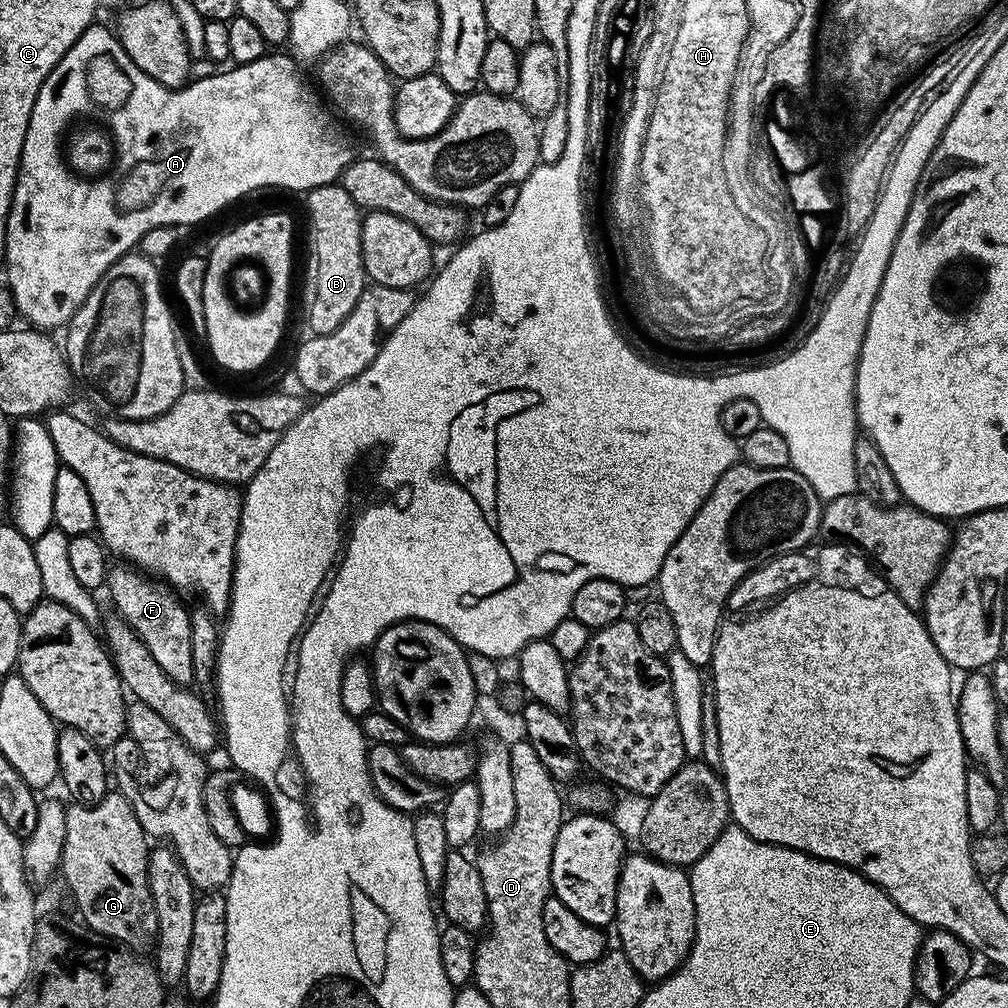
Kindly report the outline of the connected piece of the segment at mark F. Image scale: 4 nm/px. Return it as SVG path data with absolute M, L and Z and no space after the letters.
M113 567L109 571L106 581L106 592L112 595L112 600L116 603L117 610L121 612L117 613L126 618L126 623L132 627L136 637L144 643L146 650L150 650L150 654L154 654L154 662L158 662L158 666L162 666L162 670L175 684L181 686L191 685L194 680L194 673L192 670L192 617L189 609L184 609L183 602L179 600L181 597L159 579L152 579L135 567L123 567Z

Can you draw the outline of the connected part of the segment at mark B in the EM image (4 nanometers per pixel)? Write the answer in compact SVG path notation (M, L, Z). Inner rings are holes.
M333 182L311 189L308 196L308 261L304 264L304 316L308 319L308 332L325 336L342 322L354 310L358 298L362 298L366 287L364 263L362 262L362 230L360 221L362 209L346 194L343 183Z

